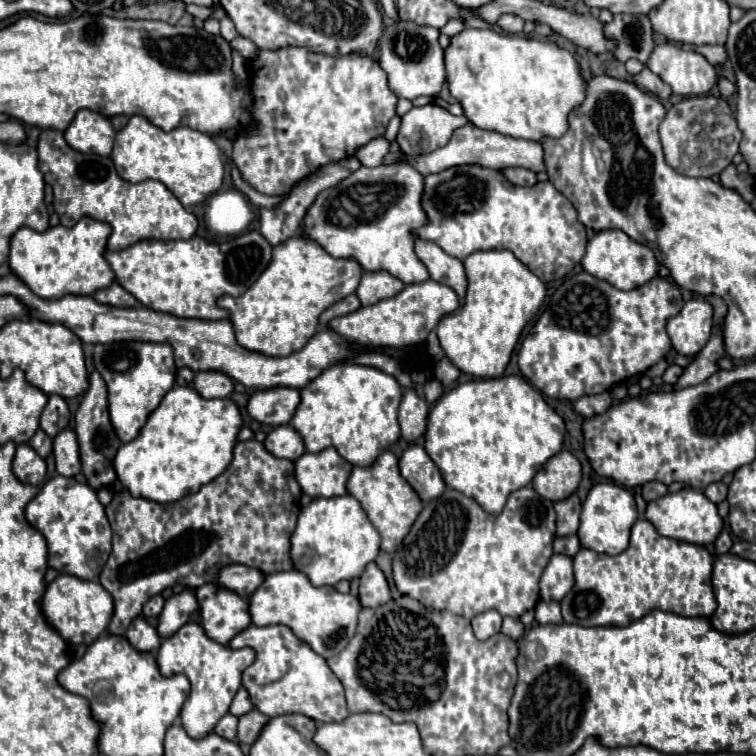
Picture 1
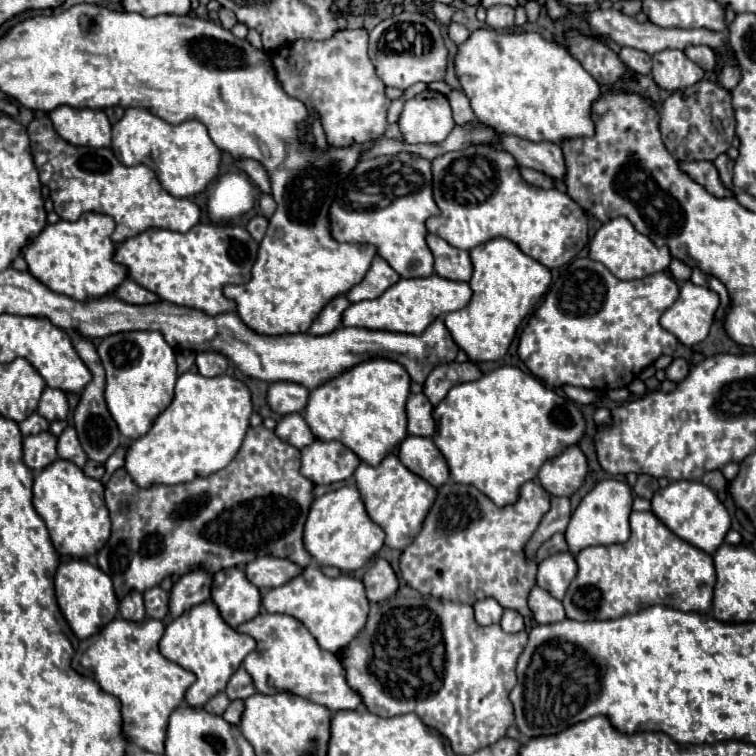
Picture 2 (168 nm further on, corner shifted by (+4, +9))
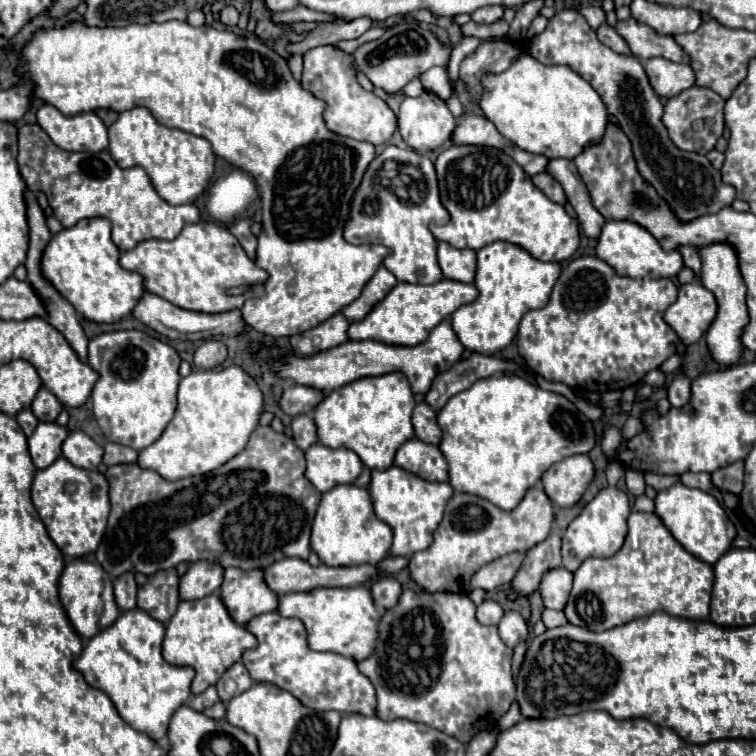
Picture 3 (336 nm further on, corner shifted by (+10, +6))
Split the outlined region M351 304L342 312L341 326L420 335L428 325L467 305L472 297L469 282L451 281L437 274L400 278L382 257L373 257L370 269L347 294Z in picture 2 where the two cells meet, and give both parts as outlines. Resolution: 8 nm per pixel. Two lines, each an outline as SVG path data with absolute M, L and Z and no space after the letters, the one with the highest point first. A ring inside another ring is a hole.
M376 255L362 281L348 291L348 300L351 303L359 303L359 301L376 299L399 279L400 275L382 257Z
M437 274L428 277L400 278L385 293L380 294L380 297L351 303L342 312L341 326L420 335L437 318L465 307L471 297L469 282L451 281Z

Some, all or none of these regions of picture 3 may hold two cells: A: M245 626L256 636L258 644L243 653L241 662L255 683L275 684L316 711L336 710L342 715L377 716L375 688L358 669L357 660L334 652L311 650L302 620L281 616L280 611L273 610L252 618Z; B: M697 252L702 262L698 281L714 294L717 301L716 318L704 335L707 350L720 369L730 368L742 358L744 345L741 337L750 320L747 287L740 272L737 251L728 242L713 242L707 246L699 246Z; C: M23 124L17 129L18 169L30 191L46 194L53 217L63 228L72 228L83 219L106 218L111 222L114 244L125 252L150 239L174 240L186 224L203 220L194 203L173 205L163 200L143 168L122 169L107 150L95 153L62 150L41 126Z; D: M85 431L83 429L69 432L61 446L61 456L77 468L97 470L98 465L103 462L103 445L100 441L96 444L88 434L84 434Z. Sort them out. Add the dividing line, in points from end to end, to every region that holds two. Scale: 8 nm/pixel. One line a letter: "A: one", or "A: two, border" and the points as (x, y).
A: one
B: one
C: one
D: one

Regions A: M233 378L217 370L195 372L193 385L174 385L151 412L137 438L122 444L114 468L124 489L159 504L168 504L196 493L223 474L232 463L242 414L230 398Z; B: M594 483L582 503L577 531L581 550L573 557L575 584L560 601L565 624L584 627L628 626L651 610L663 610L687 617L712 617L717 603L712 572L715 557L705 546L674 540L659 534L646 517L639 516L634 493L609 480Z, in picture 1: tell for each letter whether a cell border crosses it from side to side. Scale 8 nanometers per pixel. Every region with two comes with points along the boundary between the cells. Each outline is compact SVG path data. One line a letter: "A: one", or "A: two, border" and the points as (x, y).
A: two, border (193, 384), (193, 387), (203, 397), (229, 397)
B: two, border (640, 516), (631, 526), (628, 545), (620, 553), (612, 555), (585, 547), (581, 548)

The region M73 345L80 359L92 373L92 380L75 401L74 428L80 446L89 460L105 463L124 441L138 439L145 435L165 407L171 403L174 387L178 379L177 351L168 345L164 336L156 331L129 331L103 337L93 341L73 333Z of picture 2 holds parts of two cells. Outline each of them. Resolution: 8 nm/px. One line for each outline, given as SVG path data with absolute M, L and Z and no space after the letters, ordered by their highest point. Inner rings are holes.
M156 331L116 333L96 341L105 370L105 401L122 439L129 441L145 435L165 407L171 403L178 379L177 351Z
M73 333L73 345L76 348L80 359L92 373L92 380L87 383L86 388L80 394L79 400L75 401L73 408L74 412L74 428L77 433L80 446L84 448L89 460L98 461L98 463L105 463L110 455L116 452L123 442L120 430L116 426L116 422L112 419L112 415L108 411L105 401L105 370L101 365L100 357L97 352L96 341L85 339Z

